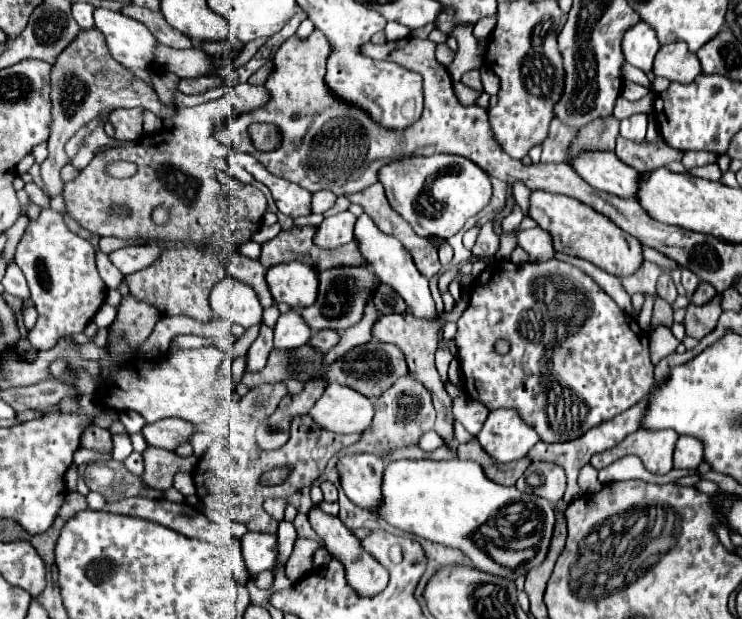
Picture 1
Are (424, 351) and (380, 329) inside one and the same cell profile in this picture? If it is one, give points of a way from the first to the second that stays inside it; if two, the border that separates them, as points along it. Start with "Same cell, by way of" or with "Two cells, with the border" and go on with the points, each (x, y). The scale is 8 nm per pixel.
Same cell, by way of (395, 337)

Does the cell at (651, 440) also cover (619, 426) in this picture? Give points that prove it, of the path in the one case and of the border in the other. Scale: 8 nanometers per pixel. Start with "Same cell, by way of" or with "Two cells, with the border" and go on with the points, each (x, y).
Two cells, with the border (590, 462), (594, 453), (615, 447), (620, 441), (623, 441), (623, 438), (627, 437), (627, 434), (633, 433), (640, 428)

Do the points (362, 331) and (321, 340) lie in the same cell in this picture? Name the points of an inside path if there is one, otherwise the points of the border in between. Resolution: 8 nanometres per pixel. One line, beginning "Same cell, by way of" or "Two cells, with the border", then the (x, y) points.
Two cells, with the border (323, 354), (326, 354), (327, 350), (330, 350), (334, 345), (338, 344), (339, 335), (337, 330)

